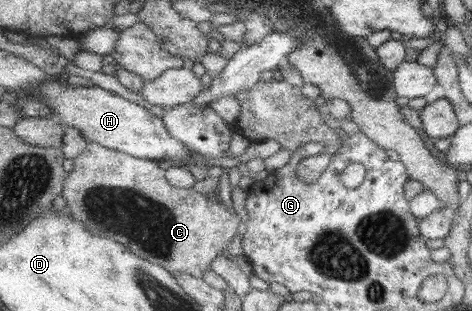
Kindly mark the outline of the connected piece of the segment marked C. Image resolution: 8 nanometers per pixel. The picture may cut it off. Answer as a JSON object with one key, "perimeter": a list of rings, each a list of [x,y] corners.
{"perimeter":[[[89,143],[87,149],[74,159],[74,170],[68,173],[62,197],[67,202],[66,210],[75,215],[91,233],[103,235],[126,245],[135,255],[159,264],[174,276],[187,273],[203,278],[211,269],[211,263],[219,257],[231,241],[238,239],[241,219],[233,208],[221,204],[215,197],[202,194],[194,187],[175,187],[167,180],[166,170],[157,161],[129,156],[109,149],[100,143]]]}

